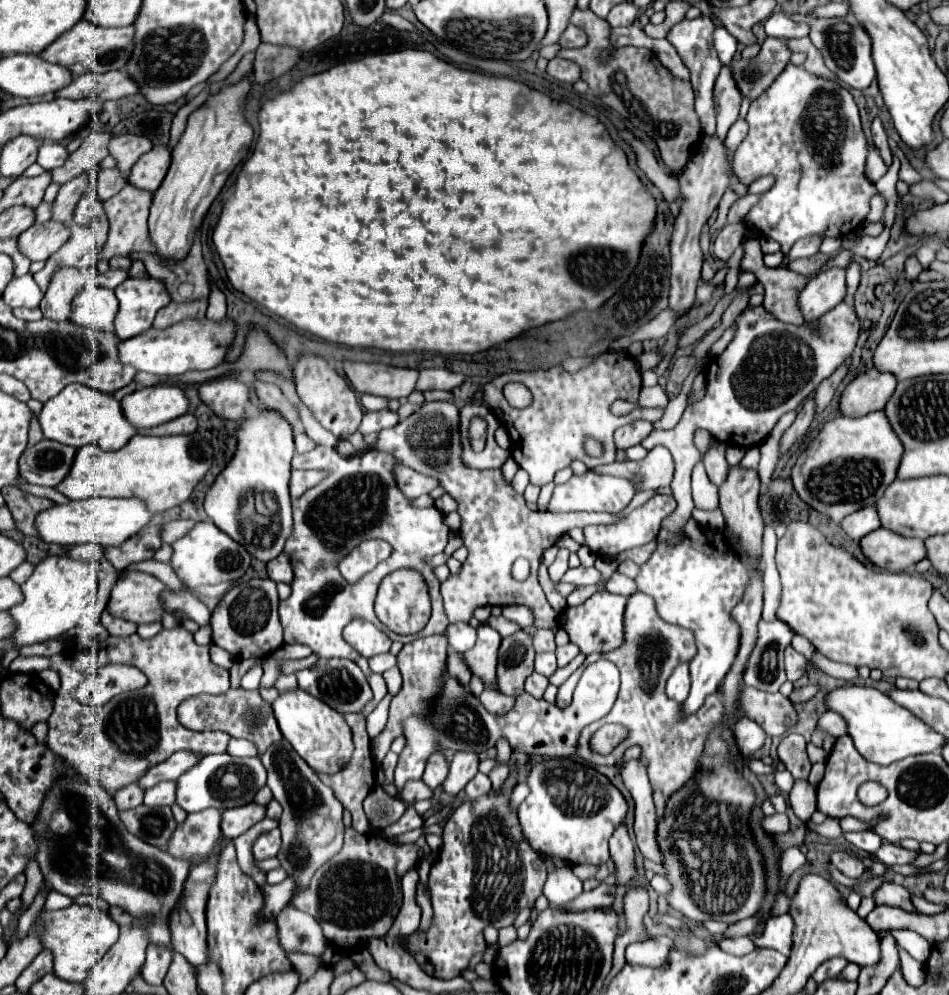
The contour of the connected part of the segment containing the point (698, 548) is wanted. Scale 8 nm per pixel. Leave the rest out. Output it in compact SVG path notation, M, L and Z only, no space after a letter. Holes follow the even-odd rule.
M689 518L677 532L667 528L659 530L657 548L639 568L635 584L655 600L655 608L665 622L677 624L695 634L697 654L689 662L691 692L683 704L683 712L693 714L703 706L705 696L717 690L737 656L741 628L731 612L741 602L749 584L747 566L737 552L733 552L733 546L721 532L707 530L699 526L695 518ZM673 538L677 538L675 544L671 544Z

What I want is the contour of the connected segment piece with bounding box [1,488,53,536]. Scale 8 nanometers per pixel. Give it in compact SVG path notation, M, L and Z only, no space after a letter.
M3 488L3 498L5 504L9 506L15 526L21 534L25 536L35 536L35 528L33 528L33 520L41 510L47 510L53 506L51 500L47 498L37 498L31 494L25 494L19 488Z

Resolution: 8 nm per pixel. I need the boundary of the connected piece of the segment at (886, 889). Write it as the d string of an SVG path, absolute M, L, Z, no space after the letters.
M883 882L875 892L873 892L875 904L891 904L891 906L899 906L907 912L915 912L911 900L909 900L909 890L895 884L895 882Z

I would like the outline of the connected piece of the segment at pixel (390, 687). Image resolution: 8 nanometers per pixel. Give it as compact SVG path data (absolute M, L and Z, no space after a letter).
M397 668L387 670L387 672L383 672L383 678L385 678L388 692L393 696L396 695L399 692L399 688L401 688L401 674L399 674L399 670Z

